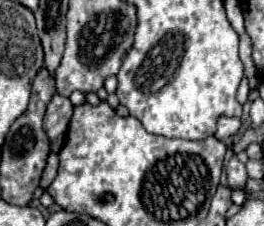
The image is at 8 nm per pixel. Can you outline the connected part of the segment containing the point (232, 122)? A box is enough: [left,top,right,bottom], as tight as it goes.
[214,118,240,142]

